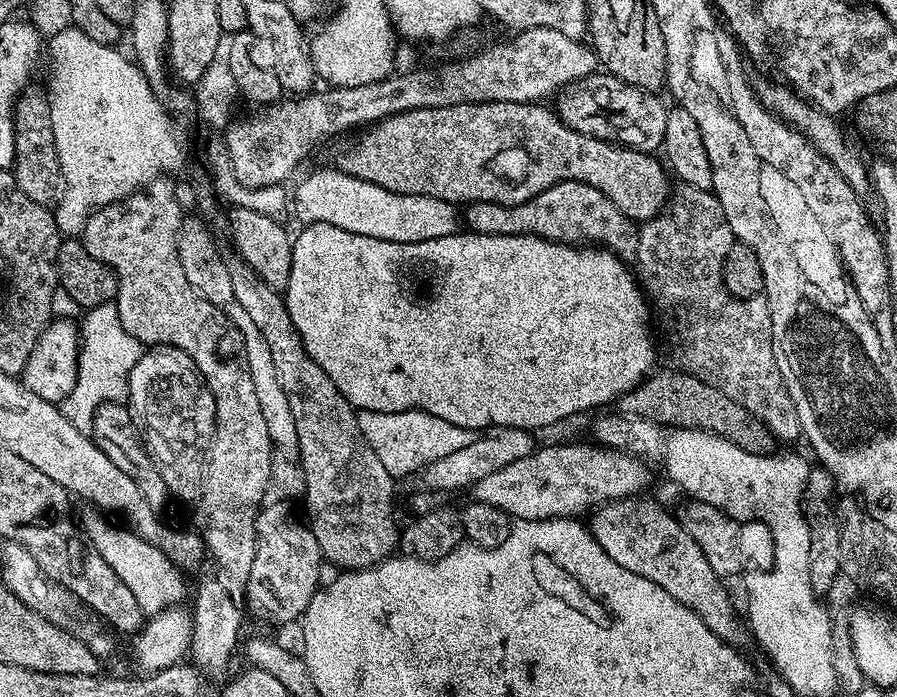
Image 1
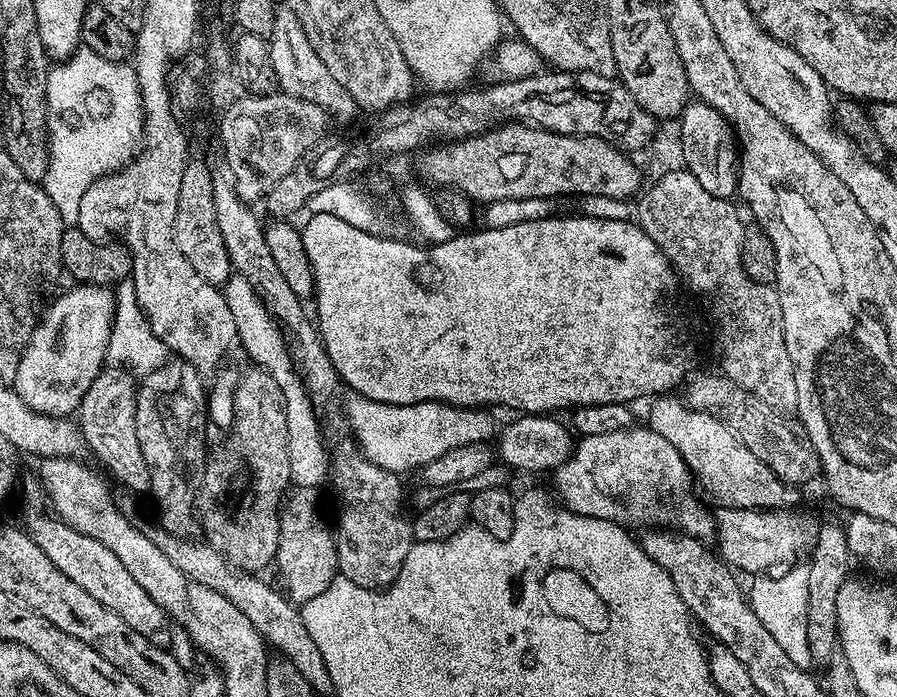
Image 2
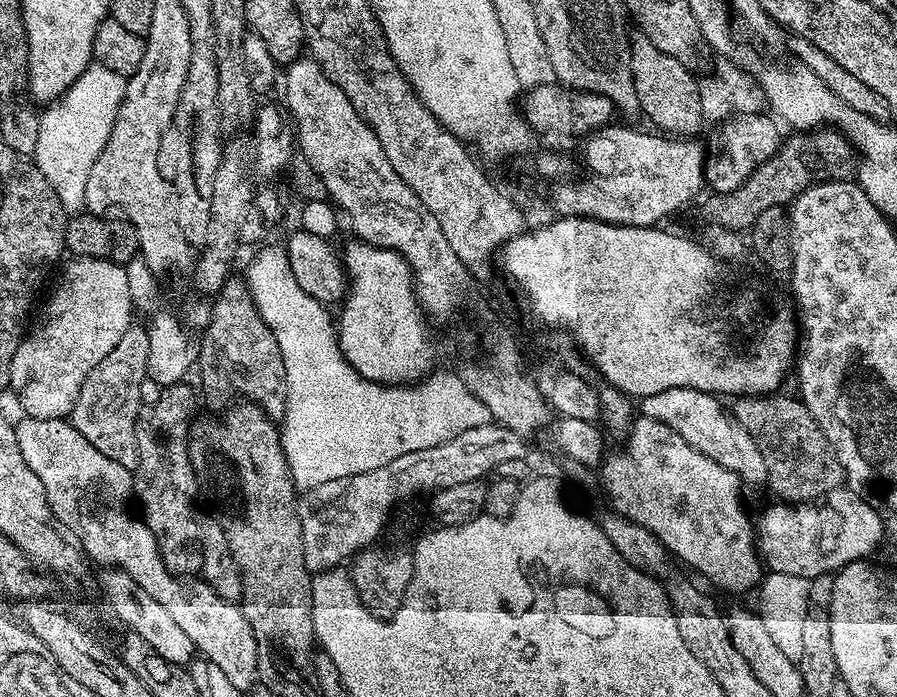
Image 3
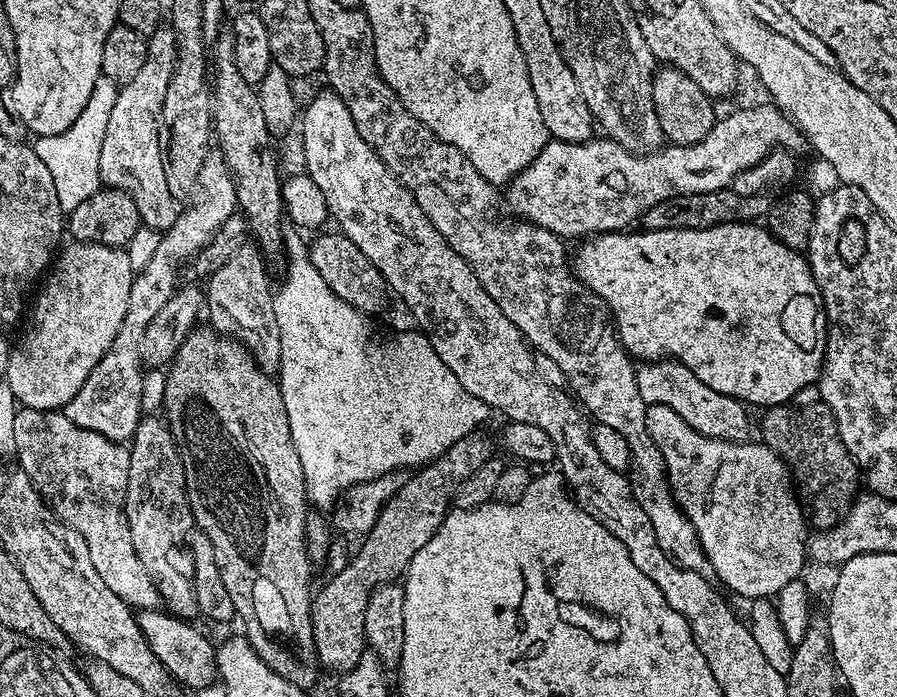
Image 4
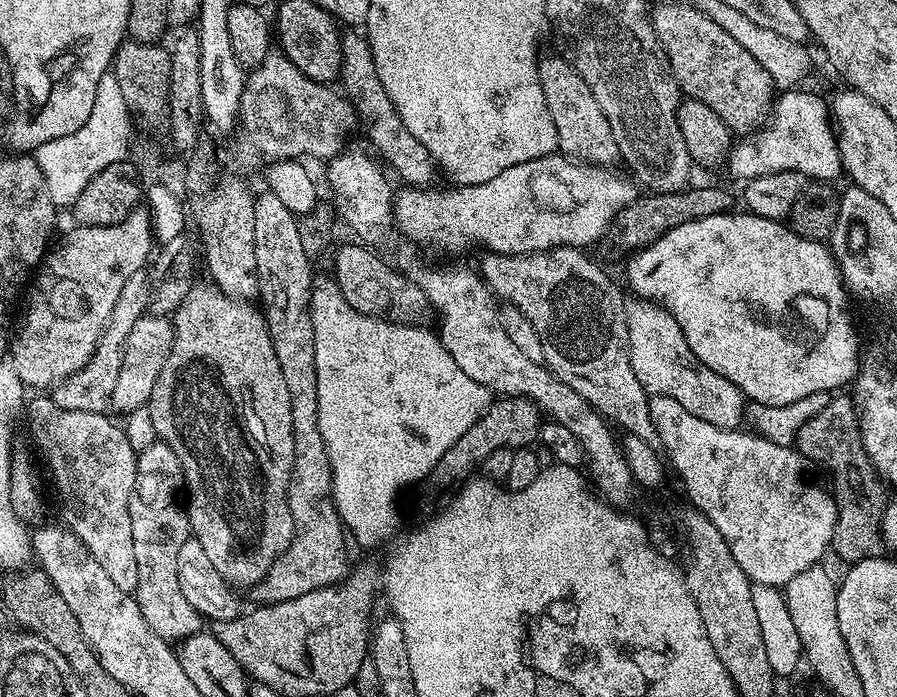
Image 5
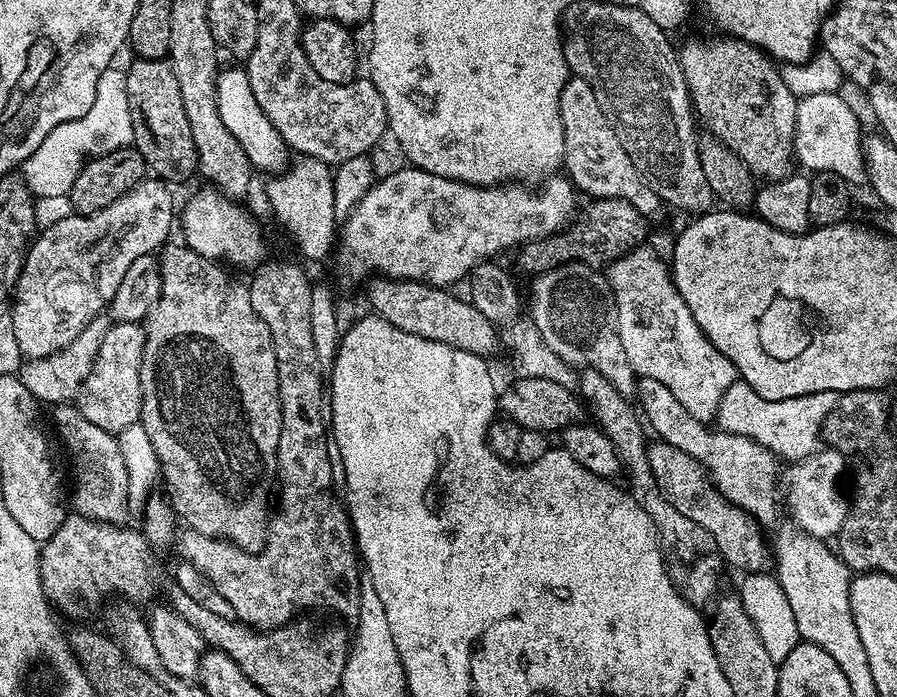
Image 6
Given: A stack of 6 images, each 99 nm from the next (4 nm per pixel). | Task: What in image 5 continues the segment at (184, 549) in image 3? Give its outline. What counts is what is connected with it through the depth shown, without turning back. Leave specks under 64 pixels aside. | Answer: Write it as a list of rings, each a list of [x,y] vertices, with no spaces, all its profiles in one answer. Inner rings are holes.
[[[157,438],[150,446],[137,451],[134,490],[130,490],[130,534],[134,534],[134,562],[138,565],[138,586],[134,595],[142,610],[142,618],[146,618],[150,630],[154,630],[154,634],[169,642],[182,641],[187,636],[201,631],[206,624],[205,618],[190,606],[178,586],[178,554],[182,544],[190,537],[188,514],[182,503],[183,488],[182,462],[178,462],[178,454],[174,454],[170,446],[166,446]]]

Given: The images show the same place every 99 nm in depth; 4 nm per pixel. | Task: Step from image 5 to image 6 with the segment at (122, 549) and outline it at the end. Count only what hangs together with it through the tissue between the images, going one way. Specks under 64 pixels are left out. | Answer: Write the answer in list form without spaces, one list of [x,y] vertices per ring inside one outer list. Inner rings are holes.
[[[75,403],[55,405],[51,412],[52,424],[60,431],[60,440],[72,463],[72,480],[76,483],[72,488],[75,515],[107,524],[123,525],[130,513],[126,462],[122,462],[119,439],[113,433],[102,430],[102,426],[94,426],[94,422],[89,422]]]

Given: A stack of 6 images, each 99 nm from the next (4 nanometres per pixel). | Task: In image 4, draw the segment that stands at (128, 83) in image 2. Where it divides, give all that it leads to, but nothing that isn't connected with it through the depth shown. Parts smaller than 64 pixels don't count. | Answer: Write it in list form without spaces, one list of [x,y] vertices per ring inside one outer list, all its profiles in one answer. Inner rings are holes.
[[[102,78],[94,86],[94,94],[90,94],[90,102],[86,102],[86,110],[74,118],[74,126],[62,130],[57,136],[41,136],[34,147],[38,158],[46,162],[50,175],[54,177],[54,190],[58,190],[58,206],[62,206],[65,214],[75,210],[81,202],[86,202],[90,194],[101,188],[100,159],[102,158],[102,140],[106,138],[106,126],[110,123],[110,110],[114,110],[114,98],[118,86],[113,80]]]

